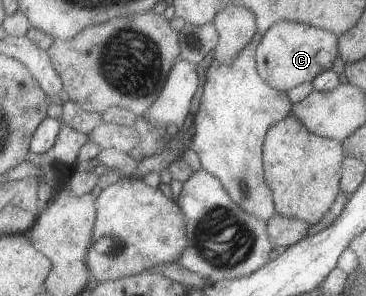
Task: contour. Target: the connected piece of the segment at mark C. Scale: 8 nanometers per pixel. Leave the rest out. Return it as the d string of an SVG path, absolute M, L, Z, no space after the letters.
M277 21L256 45L256 68L275 89L289 91L301 82L312 82L320 73L331 70L338 56L338 39L333 32L306 23Z

